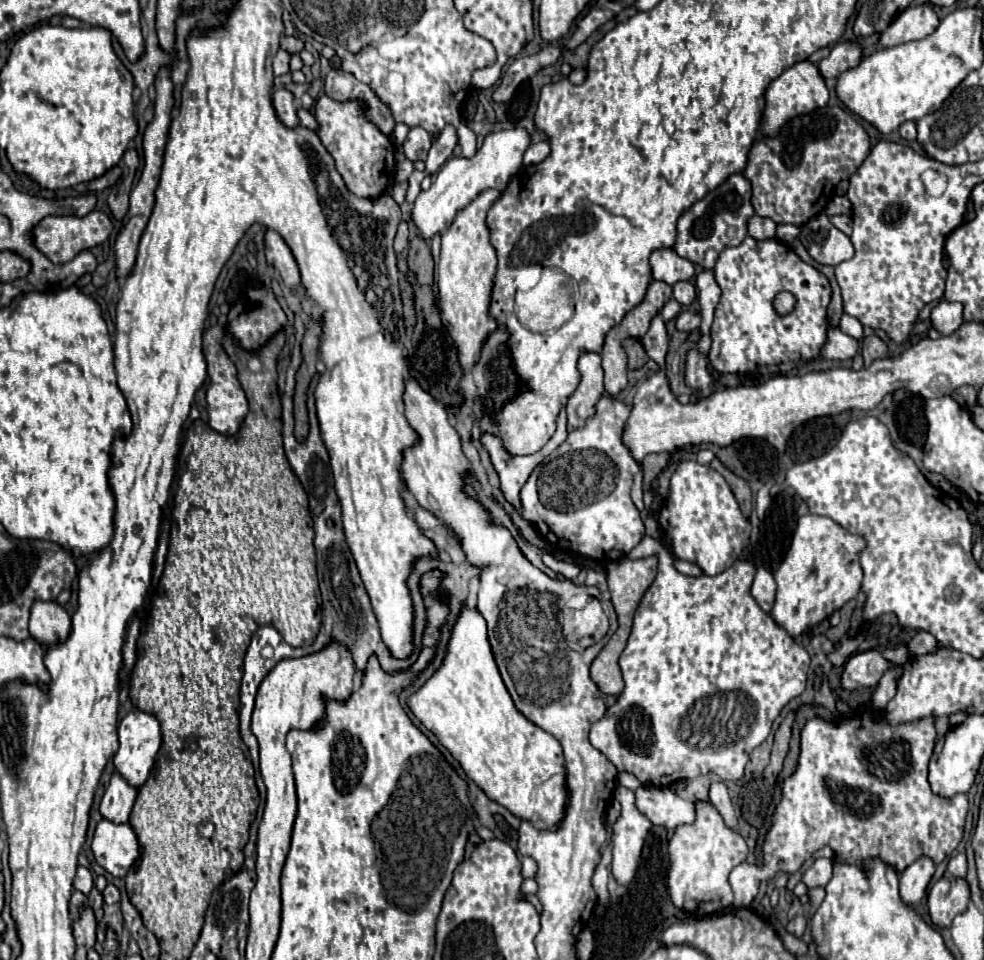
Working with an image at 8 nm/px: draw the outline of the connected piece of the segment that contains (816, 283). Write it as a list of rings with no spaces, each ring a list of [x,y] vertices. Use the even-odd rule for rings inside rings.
[[[747,236],[739,246],[725,248],[725,252],[721,252],[713,274],[721,288],[721,300],[715,308],[715,320],[711,326],[713,344],[709,362],[713,364],[713,368],[717,368],[719,372],[771,376],[789,374],[821,356],[823,344],[827,342],[827,306],[831,300],[831,284],[823,272],[803,262],[791,246],[785,246],[779,240],[757,242]],[[781,290],[789,290],[797,298],[795,310],[787,316],[779,316],[771,304],[773,296]]]

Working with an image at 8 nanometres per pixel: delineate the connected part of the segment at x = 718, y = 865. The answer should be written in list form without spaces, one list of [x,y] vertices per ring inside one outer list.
[[[703,802],[697,804],[697,820],[689,826],[681,826],[675,830],[673,838],[669,840],[669,860],[671,868],[667,874],[669,894],[677,908],[687,912],[701,912],[701,914],[715,914],[733,904],[733,892],[729,886],[729,872],[741,864],[749,848],[743,840],[743,836],[729,828],[721,814],[711,806]]]

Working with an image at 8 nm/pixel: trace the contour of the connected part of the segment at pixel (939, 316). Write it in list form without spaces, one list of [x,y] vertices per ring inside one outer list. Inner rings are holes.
[[[941,300],[931,312],[931,324],[943,336],[953,334],[963,324],[963,308],[961,308],[961,304]]]

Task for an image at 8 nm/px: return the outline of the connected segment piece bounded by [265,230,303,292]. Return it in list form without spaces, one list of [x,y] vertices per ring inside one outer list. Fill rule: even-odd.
[[[275,230],[265,232],[265,256],[267,256],[267,264],[271,264],[273,268],[279,270],[283,282],[289,288],[293,288],[295,292],[303,292],[297,262],[293,258],[289,246],[285,244],[285,240]]]

